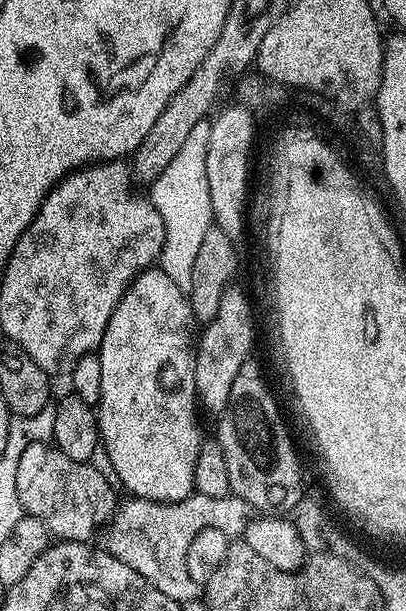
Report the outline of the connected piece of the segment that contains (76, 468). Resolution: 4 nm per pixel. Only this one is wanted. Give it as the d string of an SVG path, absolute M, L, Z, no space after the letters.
M50 442L28 446L20 456L20 466L16 468L16 494L22 503L23 513L40 518L51 537L59 541L93 541L120 503L119 497L114 497L115 485L111 477L106 477L94 466L90 462L81 464L68 458L68 454Z

